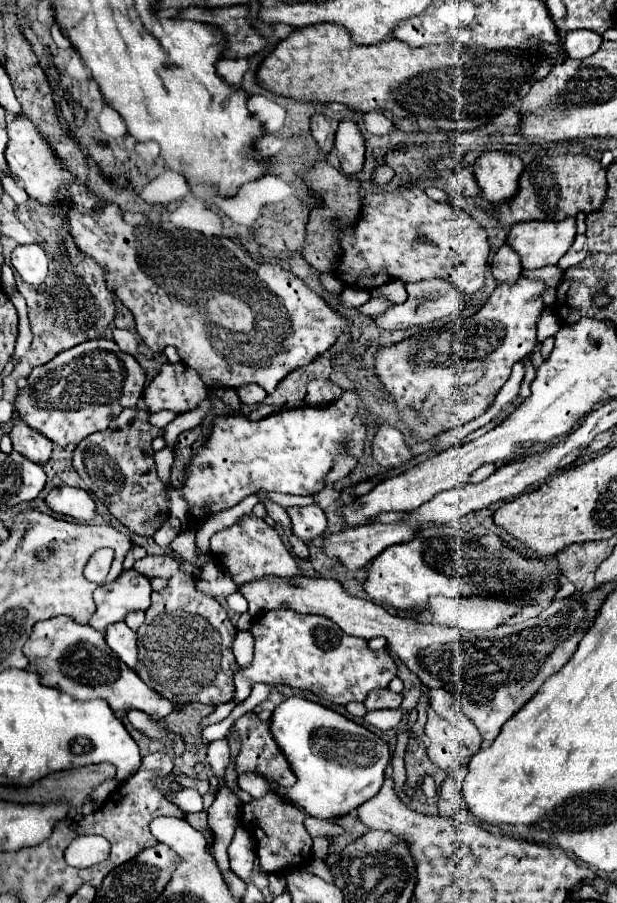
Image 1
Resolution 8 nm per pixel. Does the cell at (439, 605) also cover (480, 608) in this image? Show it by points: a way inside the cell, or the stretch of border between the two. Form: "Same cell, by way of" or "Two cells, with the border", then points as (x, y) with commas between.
Same cell, by way of (460, 612)

